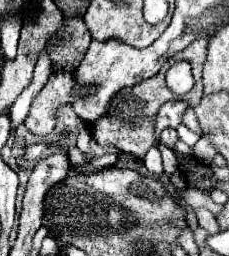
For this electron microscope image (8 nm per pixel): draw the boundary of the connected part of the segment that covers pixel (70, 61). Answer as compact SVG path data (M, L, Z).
M65 18L59 32L49 40L47 54L51 56L53 70L75 70L91 42L91 34L81 18Z

